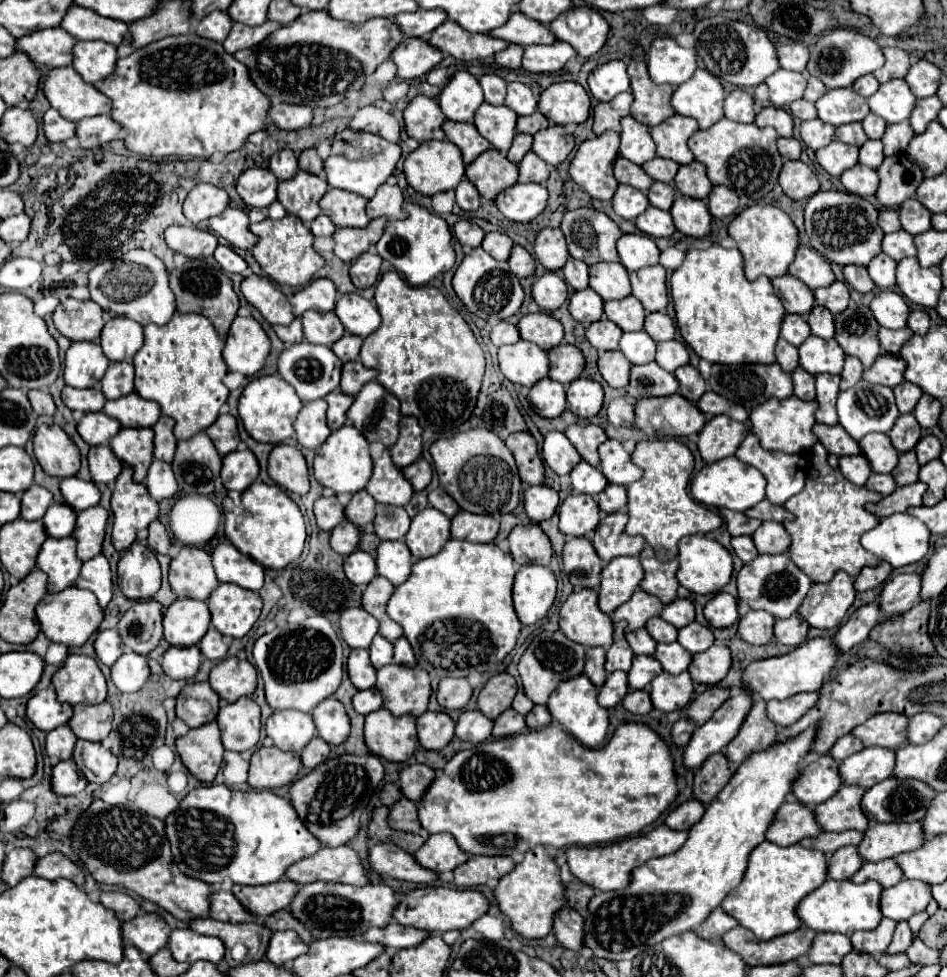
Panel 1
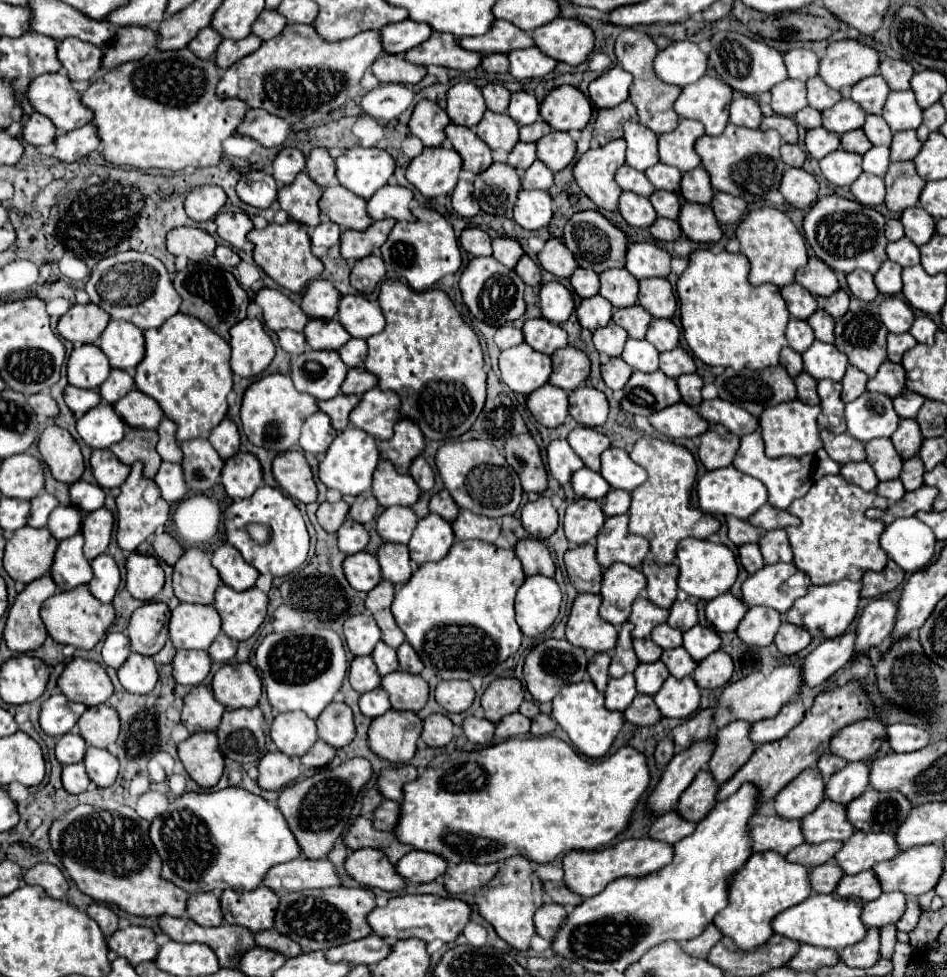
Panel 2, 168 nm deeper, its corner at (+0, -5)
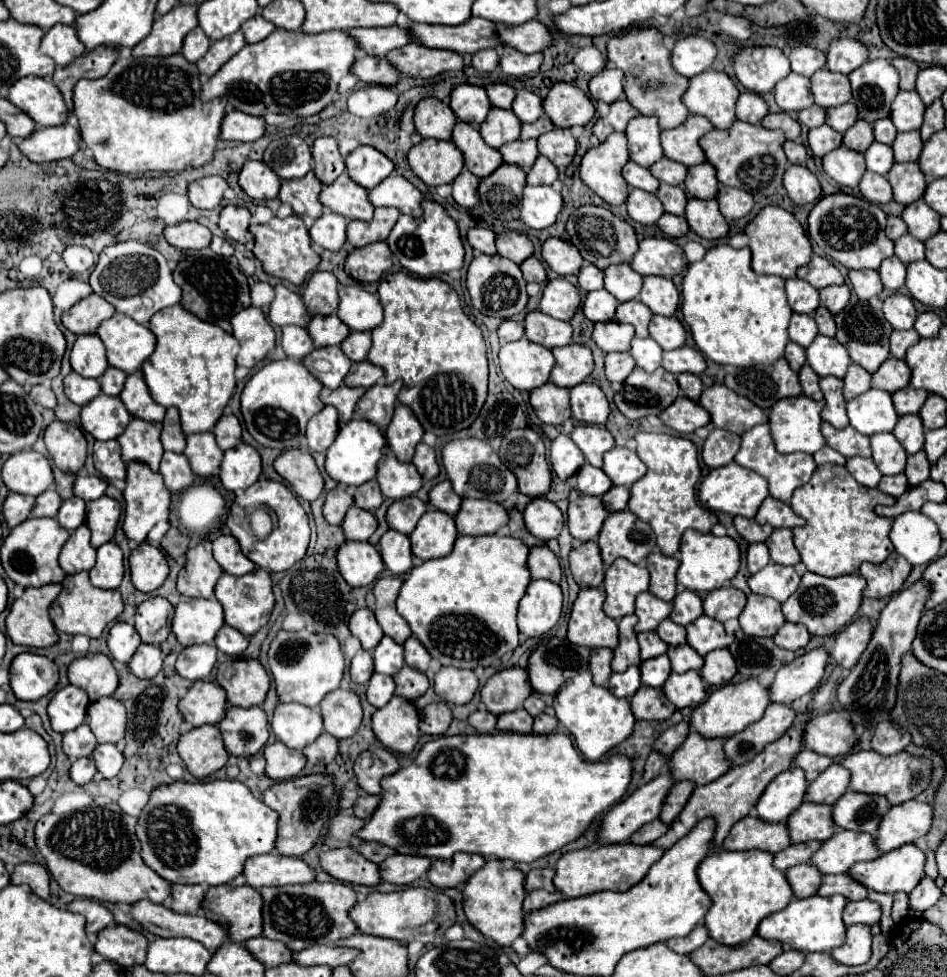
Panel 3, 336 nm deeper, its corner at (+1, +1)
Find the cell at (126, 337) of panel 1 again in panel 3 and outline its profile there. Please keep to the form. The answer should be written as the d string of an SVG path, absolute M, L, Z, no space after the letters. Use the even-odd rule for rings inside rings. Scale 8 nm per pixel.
M114 313L96 333L106 345L108 363L124 373L138 371L156 349L156 335L128 315Z

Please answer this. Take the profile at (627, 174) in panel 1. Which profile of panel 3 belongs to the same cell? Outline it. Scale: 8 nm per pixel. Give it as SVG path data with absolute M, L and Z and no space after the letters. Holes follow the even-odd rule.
M628 161L628 163L626 163L622 175L624 175L624 179L626 179L626 183L628 183L630 187L638 187L638 189L644 189L644 191L648 191L648 193L656 193L656 191L658 191L660 181L650 173L650 169L640 167L640 165L634 163L634 161Z

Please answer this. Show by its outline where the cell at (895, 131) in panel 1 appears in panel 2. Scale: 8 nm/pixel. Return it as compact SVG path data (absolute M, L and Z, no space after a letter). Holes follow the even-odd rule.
M915 131L895 133L891 141L891 161L909 161L919 153L919 149L921 149L921 143Z

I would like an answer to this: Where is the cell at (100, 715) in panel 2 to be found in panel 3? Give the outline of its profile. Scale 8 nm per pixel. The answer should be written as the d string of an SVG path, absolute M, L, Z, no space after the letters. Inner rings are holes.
M102 697L88 707L86 723L96 735L98 743L118 743L126 731L126 709L114 697Z

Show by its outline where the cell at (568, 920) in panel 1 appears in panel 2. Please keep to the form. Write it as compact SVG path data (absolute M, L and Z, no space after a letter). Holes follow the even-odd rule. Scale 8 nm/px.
M547 899L545 905L535 913L537 935L541 935L551 943L557 937L557 931L561 929L561 923L565 923L565 919L567 919L567 909Z

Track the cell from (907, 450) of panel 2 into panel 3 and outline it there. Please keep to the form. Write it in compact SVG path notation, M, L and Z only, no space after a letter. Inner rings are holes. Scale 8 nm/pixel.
M918 415L900 417L900 421L892 433L902 443L906 453L910 453L910 455L918 453L924 447L924 425Z

